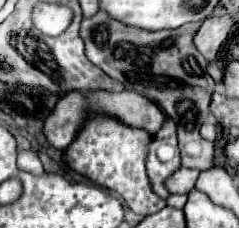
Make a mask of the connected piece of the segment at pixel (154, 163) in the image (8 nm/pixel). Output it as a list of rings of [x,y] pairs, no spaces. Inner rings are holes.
[[[167,118],[165,128],[161,128],[153,136],[153,142],[149,146],[149,158],[147,158],[147,174],[151,186],[161,198],[167,200],[171,196],[165,182],[179,168],[181,168],[181,152],[177,142],[177,126]]]

